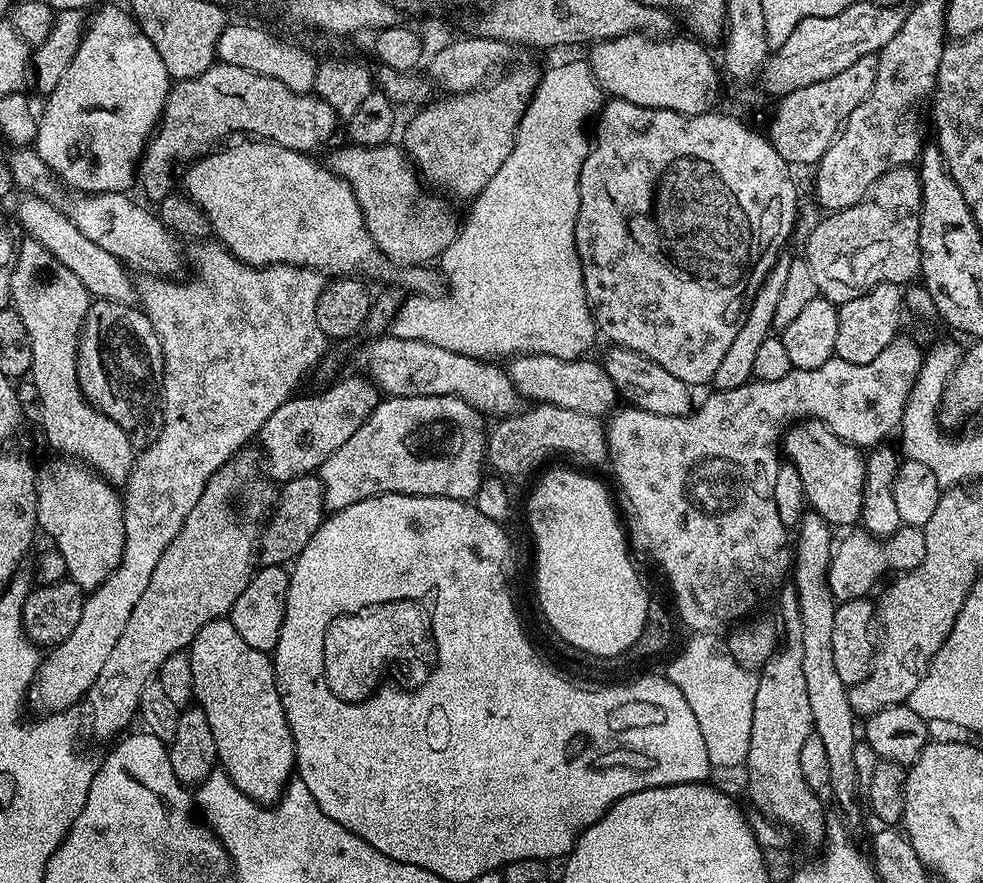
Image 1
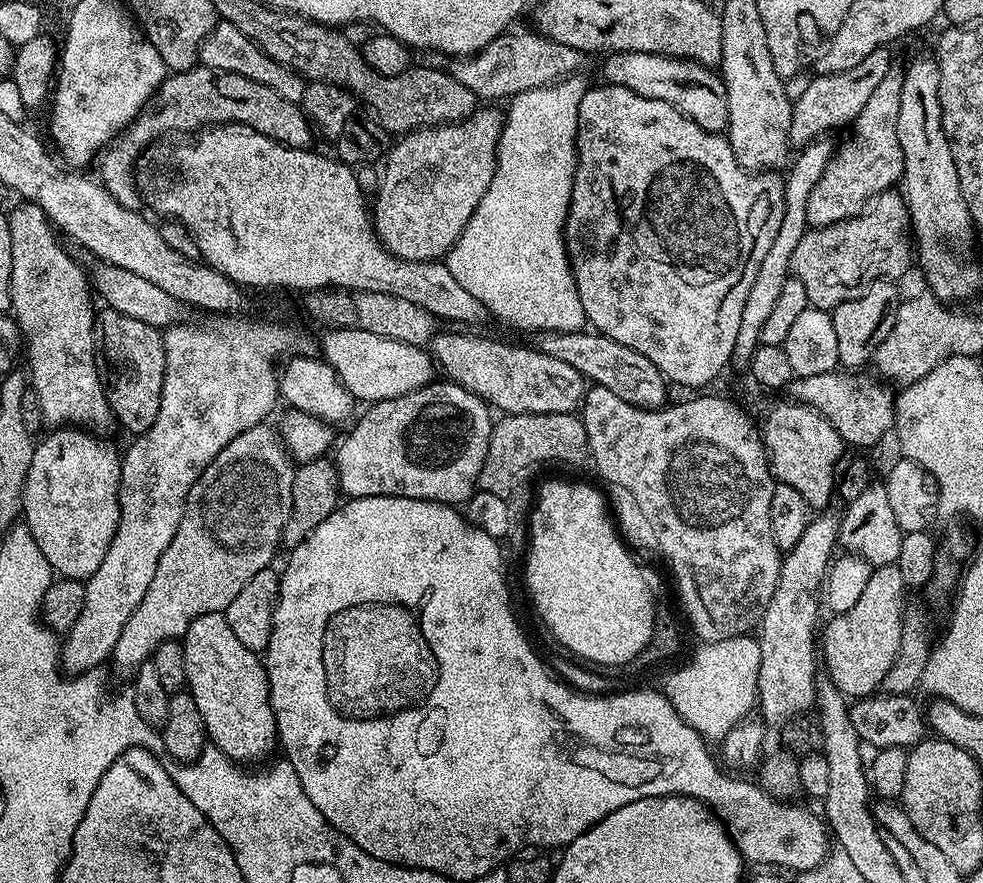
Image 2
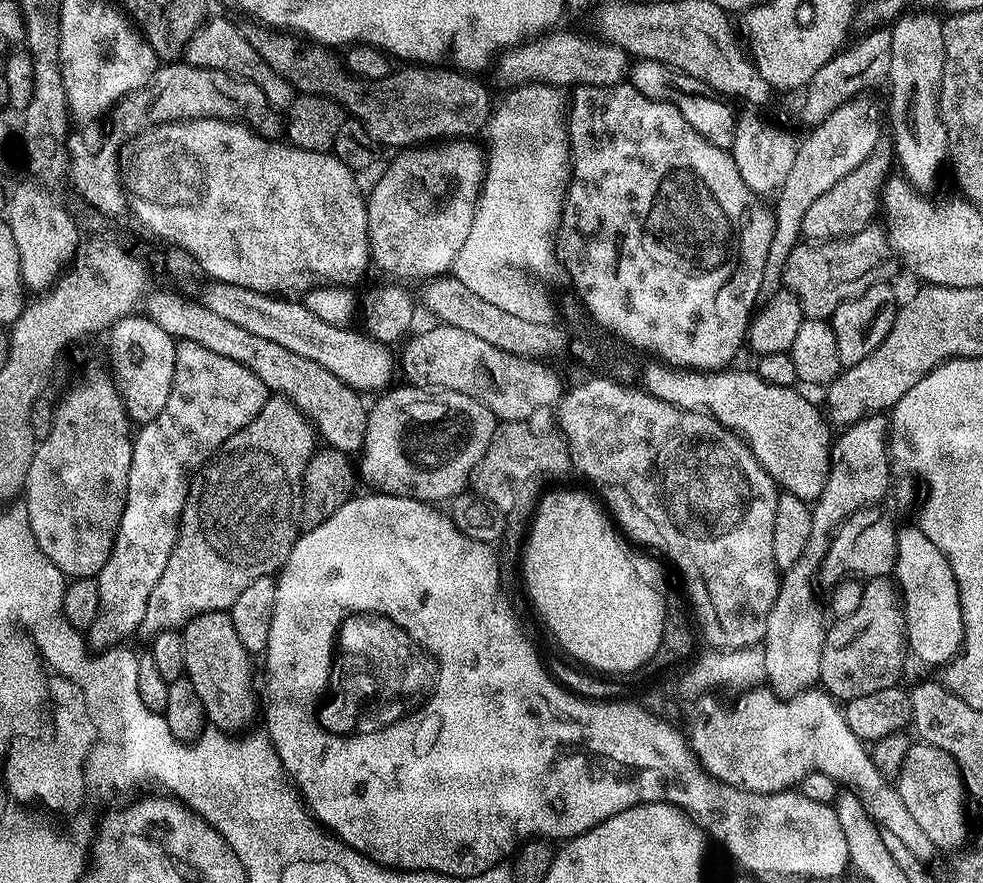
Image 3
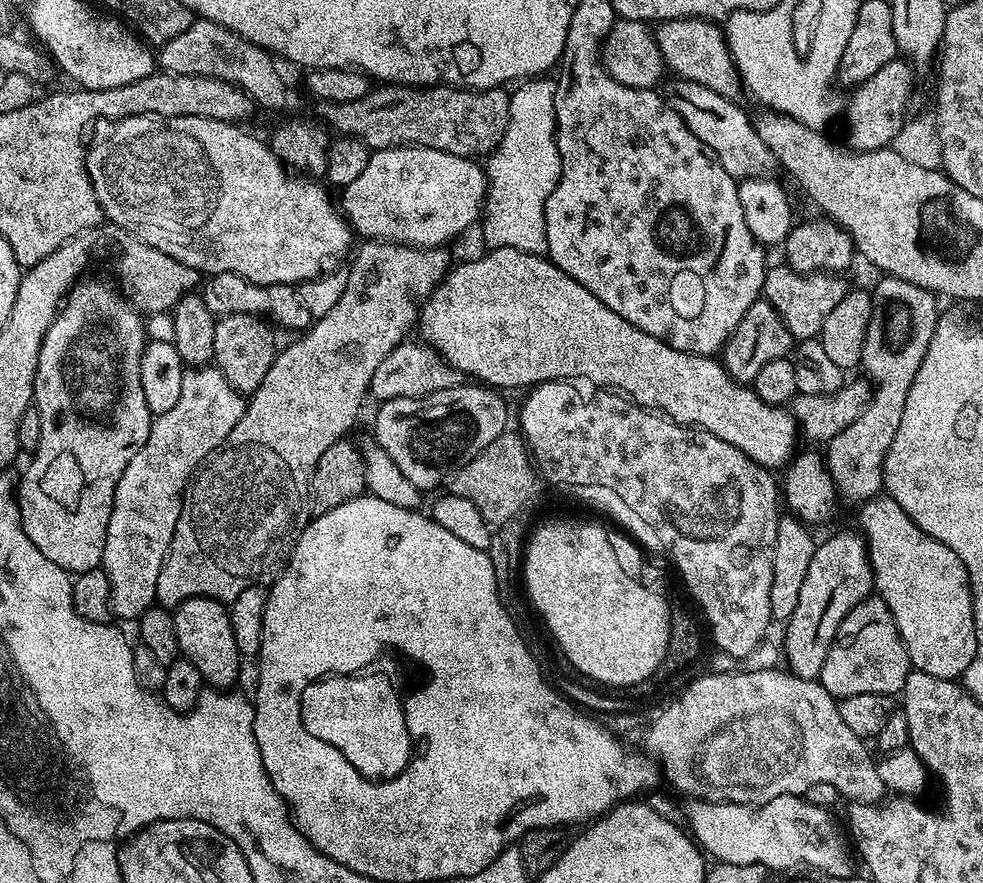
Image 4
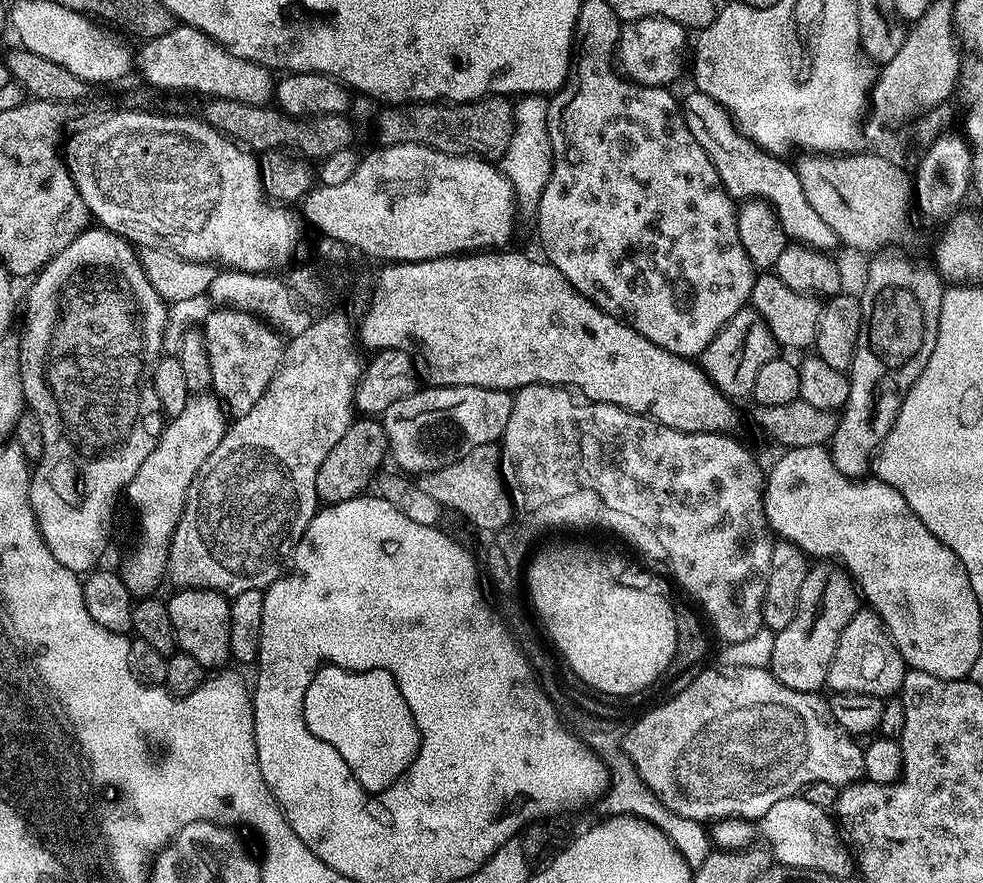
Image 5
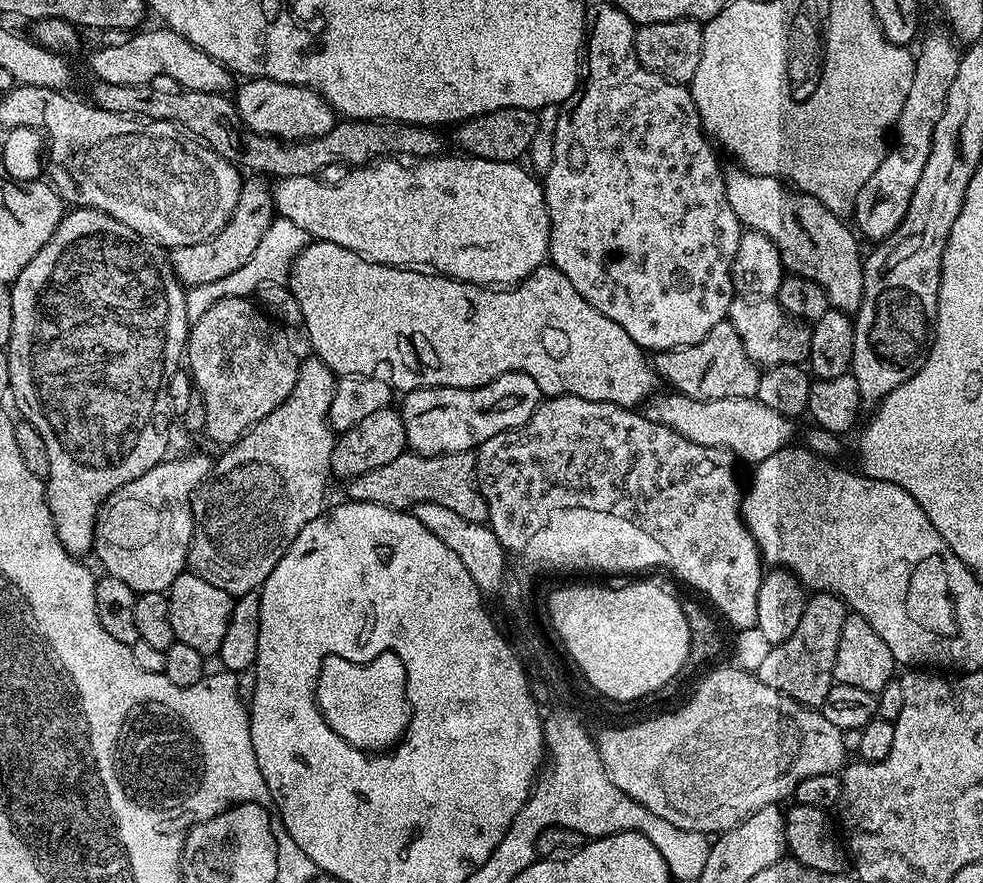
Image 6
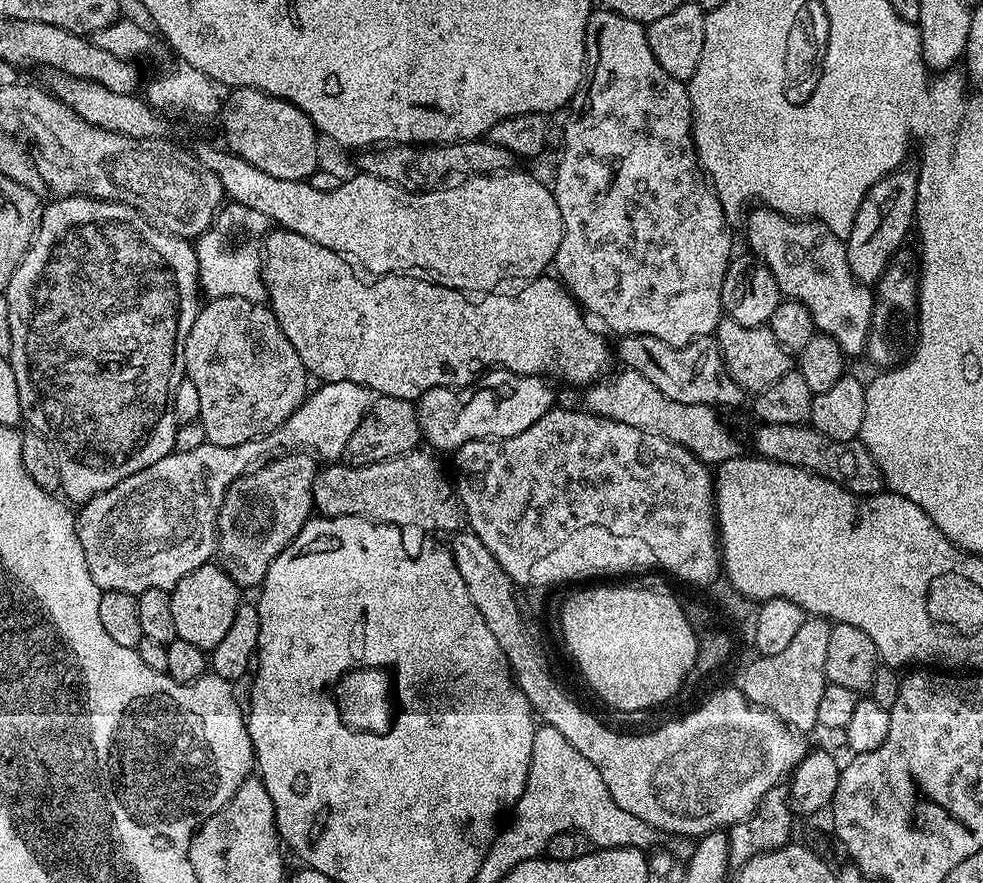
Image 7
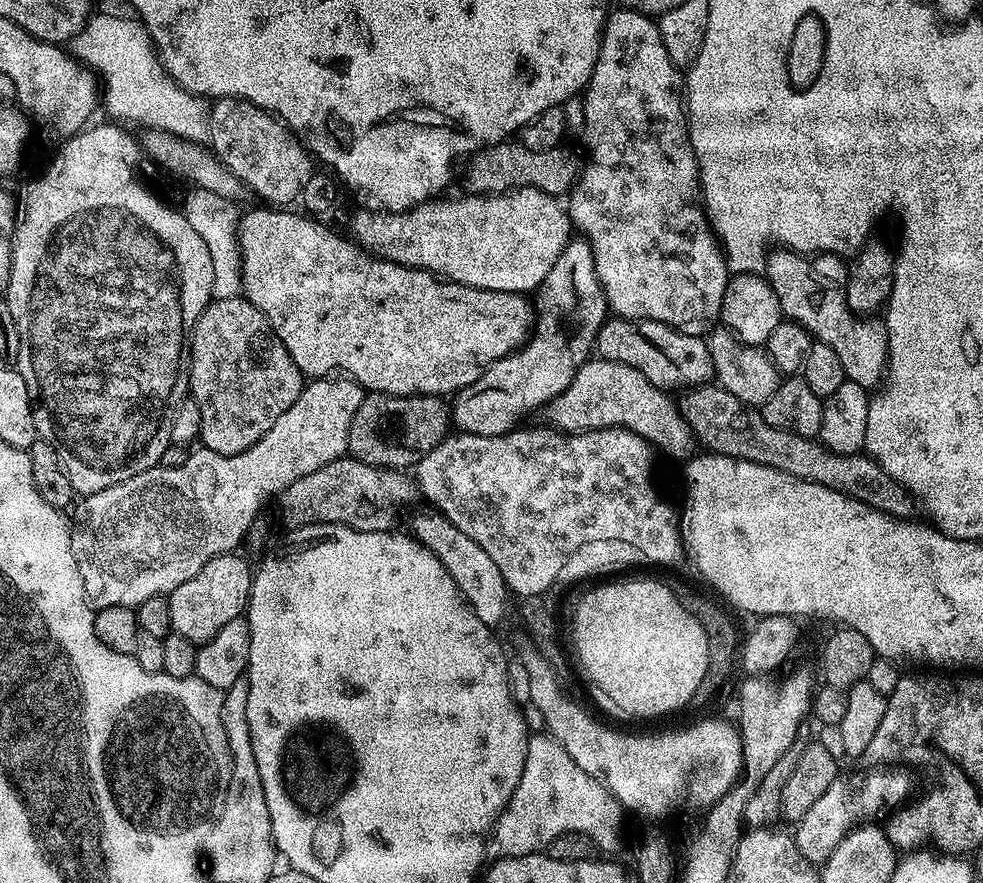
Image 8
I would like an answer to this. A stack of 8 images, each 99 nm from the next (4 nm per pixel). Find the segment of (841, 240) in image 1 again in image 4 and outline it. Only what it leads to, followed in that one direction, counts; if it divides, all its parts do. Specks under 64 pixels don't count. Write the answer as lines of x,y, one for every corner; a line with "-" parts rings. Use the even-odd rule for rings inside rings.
779,262
767,269
764,273
763,299
768,300
778,310
782,322
790,330
790,334
797,341
811,340
819,337
822,330
822,322
826,322
830,310
842,302
842,298
850,291
850,284
844,281
840,274
827,272
795,272
787,263

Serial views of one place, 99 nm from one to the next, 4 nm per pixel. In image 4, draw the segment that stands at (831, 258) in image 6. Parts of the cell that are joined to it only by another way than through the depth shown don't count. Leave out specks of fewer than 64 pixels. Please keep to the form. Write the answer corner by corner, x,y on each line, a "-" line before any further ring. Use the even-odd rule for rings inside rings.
669,79
663,85
662,95
669,106
686,122
686,126
697,136
722,162
722,170
730,174
737,182
750,180
754,176
771,173
777,167
772,151
758,138
758,130
753,117
747,116
736,100
727,100
722,94
714,94
710,86
698,86
698,82

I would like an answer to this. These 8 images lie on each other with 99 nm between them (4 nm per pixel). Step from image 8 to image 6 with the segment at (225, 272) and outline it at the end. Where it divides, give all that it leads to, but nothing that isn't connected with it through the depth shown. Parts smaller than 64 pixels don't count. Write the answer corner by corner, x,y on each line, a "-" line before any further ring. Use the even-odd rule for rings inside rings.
278,216
272,221
267,228
266,234
262,236
262,241
258,244
254,255
233,274
228,274
225,278
218,279
217,282
202,283
194,288
187,289
186,293
186,316
191,324
202,318
215,302
220,302
226,297
250,298
258,291
270,285
285,285
288,275
291,272
292,264
296,256
312,242
311,237
302,229
302,226
295,225
290,219

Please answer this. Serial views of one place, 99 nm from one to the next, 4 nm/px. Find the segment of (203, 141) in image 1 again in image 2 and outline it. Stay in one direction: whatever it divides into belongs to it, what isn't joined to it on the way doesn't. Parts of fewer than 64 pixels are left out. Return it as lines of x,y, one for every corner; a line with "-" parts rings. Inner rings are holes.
197,66
185,72
165,75
164,81
160,83
160,87
153,94
152,99
145,104
144,109
136,115
135,120
119,136
115,137
107,148
99,153
99,183
103,184
105,190
122,206
139,209
142,204
142,197
136,186
134,165
137,158
140,157
141,151
149,144
167,137
169,134
195,134
205,126
218,124
245,124
258,130
258,134
269,136
270,139
277,140
280,144
285,144
291,148
308,148
311,145
312,136
314,137
314,125
300,104
295,104
278,94
274,94
274,90
270,90
242,74

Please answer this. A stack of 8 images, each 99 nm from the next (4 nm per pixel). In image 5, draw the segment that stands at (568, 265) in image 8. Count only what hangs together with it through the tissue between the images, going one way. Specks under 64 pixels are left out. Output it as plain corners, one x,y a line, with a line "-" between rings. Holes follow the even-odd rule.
424,386
408,396
398,398
394,406
390,406
382,413
382,423
386,430
391,459
396,459
397,466
401,468
397,469
401,473
419,474
433,472
442,466
450,466
450,462
470,454
474,446
496,444
504,435
506,422
510,422
513,399
513,393
503,388
479,388
478,386
458,386
457,388

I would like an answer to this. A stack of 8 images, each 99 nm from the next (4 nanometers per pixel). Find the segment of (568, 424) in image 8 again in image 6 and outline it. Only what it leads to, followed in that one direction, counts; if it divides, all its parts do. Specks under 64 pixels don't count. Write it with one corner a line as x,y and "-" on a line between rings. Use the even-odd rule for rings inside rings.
656,394
643,405
643,416
650,422
658,422
702,446
724,448
732,453
737,461
745,460
749,466
760,464
770,454
789,447
793,443
792,435
796,428
793,417
778,414
770,406
762,406
755,398
718,398
717,400
692,400
688,396

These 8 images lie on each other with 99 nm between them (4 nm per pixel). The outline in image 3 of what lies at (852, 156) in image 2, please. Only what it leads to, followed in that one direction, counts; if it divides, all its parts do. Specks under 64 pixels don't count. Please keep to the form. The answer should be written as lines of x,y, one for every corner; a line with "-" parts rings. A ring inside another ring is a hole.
874,154
858,166
858,170
850,170
842,182
834,182
822,198
816,199
806,210
806,218
802,218
802,236
808,242
825,242
829,240
843,241
858,234
863,228
873,223
872,215
877,215
880,191
889,171
888,160
881,154

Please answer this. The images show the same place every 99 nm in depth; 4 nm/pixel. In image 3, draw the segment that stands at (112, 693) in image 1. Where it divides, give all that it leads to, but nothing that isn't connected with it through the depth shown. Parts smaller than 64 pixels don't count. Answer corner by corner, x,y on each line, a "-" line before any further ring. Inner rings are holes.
269,395
254,419
231,436
191,477
176,545
166,570
162,570
162,578
158,578
150,593
150,602
146,602
146,614
140,623
143,631
155,634
180,630
198,614
228,612
250,582
279,573
302,531
304,471
317,448
318,432
312,421
288,397

